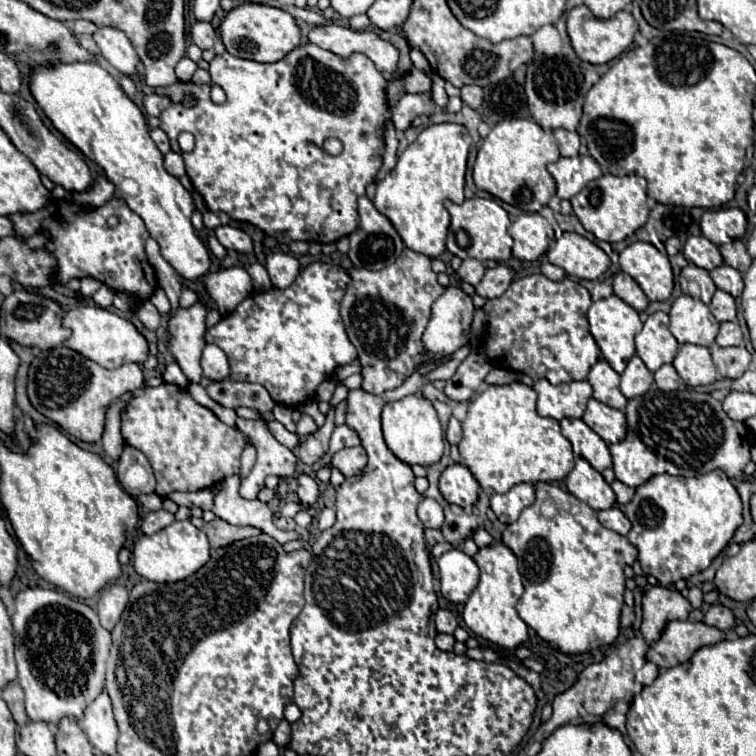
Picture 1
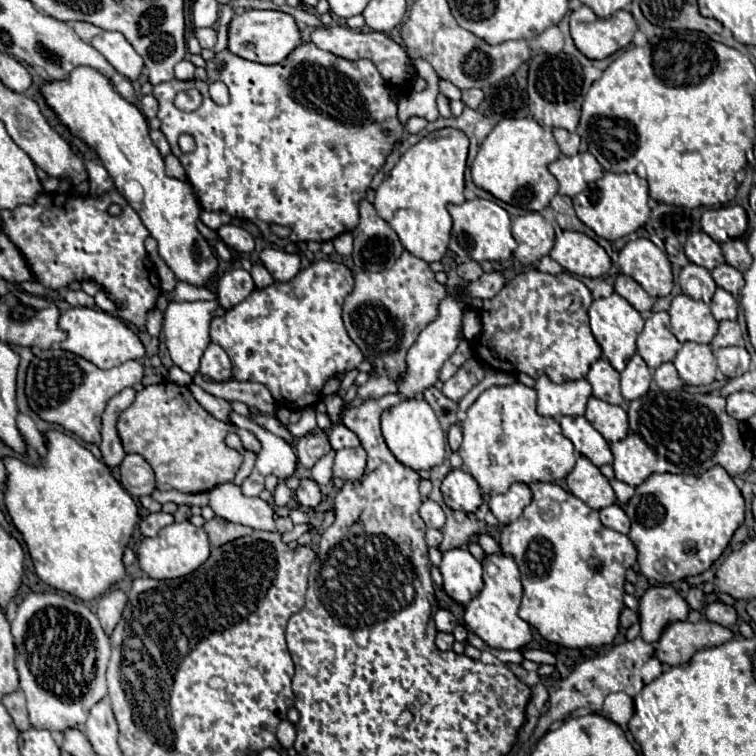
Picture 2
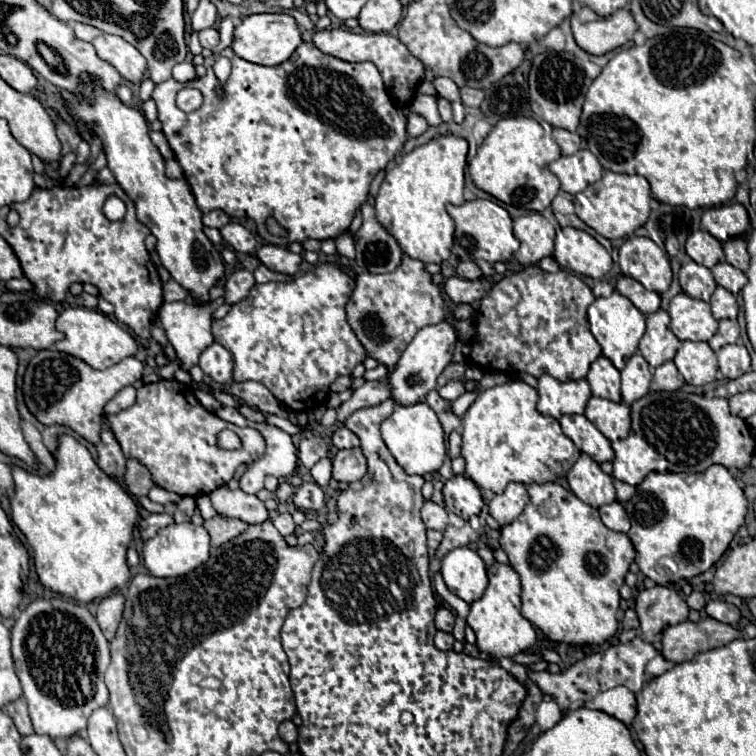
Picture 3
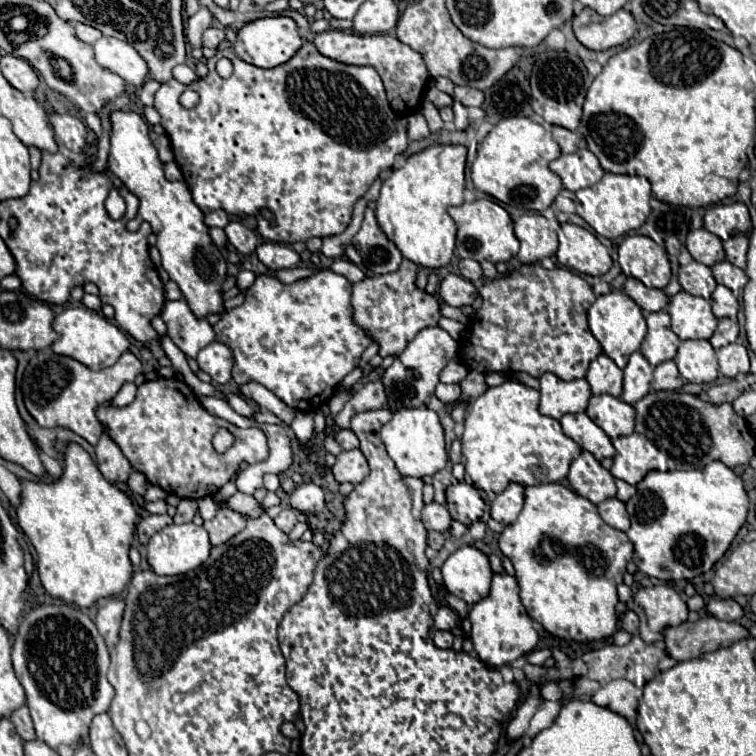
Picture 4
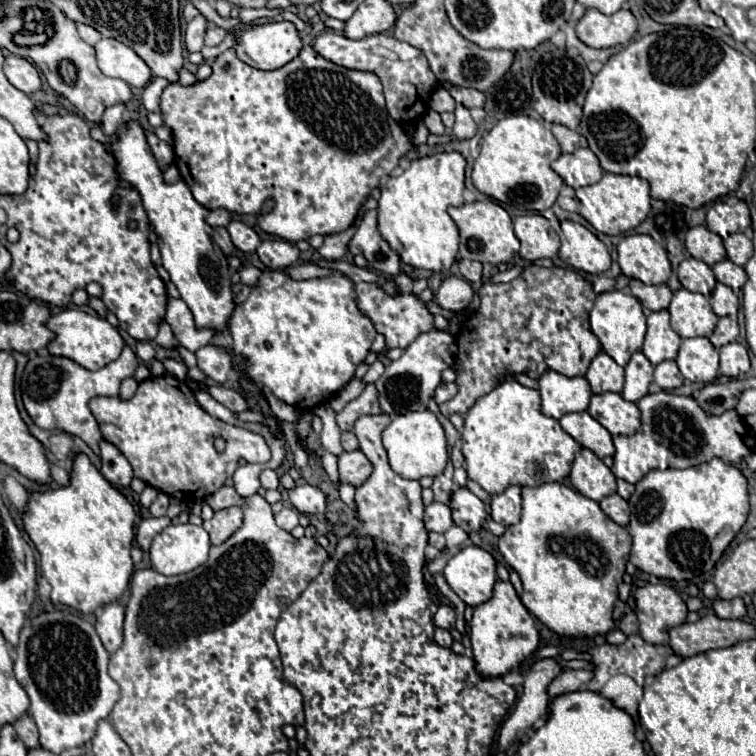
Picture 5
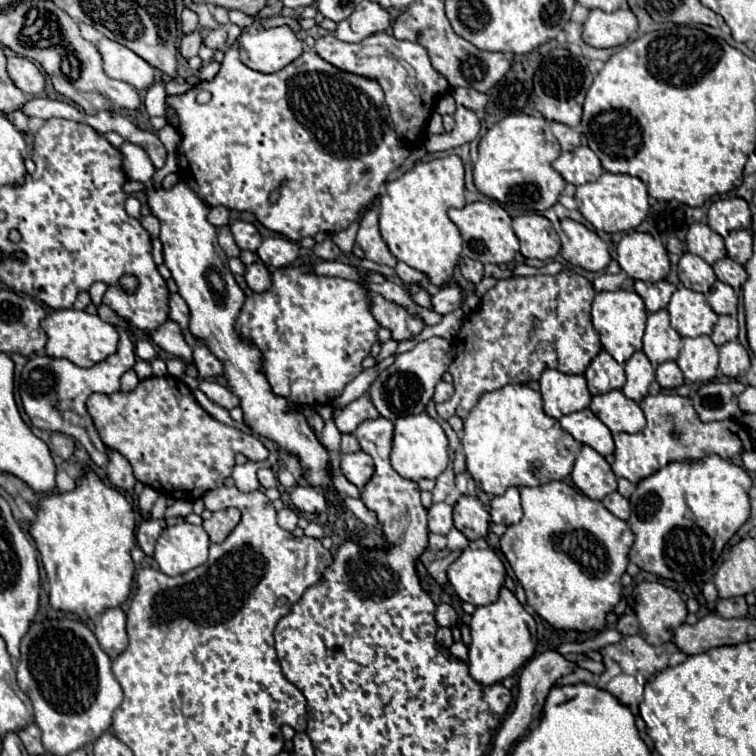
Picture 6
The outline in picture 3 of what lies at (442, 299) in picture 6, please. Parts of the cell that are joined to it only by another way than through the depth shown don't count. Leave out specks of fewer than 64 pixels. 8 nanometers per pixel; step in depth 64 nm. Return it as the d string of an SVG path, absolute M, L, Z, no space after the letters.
M450 276L444 280L444 294L454 304L470 304L474 300L480 300L488 290L492 288L492 282L488 280L464 280L458 276Z

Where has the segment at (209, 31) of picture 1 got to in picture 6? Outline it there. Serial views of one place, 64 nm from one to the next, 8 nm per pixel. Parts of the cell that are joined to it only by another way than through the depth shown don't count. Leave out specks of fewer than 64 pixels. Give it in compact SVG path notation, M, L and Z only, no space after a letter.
M218 28L218 30L212 30L212 32L206 36L204 44L206 44L208 48L212 48L212 50L224 50L224 48L226 48L226 38L228 38L226 30L224 30L224 28Z

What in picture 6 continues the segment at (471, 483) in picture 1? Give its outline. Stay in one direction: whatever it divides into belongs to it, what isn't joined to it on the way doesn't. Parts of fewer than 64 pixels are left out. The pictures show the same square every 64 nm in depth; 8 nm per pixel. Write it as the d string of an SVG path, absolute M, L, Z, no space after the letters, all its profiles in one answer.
M462 496L454 506L454 526L468 538L478 540L488 536L490 514L484 510L482 502L472 496Z

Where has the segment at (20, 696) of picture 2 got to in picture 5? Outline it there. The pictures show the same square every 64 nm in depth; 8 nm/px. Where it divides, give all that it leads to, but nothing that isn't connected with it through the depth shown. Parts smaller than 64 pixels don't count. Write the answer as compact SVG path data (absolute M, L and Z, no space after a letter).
M24 714L16 724L16 734L20 736L20 740L24 742L26 748L40 748L40 742L38 742L38 728L34 724L34 720L30 718L30 714Z

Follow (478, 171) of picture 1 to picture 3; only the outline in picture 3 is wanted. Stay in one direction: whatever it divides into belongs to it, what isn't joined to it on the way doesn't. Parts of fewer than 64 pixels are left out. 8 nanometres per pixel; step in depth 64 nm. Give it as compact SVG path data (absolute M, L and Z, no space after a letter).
M504 118L478 146L476 158L470 162L470 176L480 190L492 194L496 200L542 212L560 190L560 180L548 170L548 164L558 158L558 144L534 118Z

